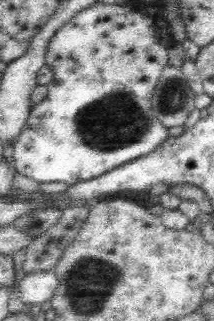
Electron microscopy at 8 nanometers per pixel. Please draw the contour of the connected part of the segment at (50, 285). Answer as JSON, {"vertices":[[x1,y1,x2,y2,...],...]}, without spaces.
{"vertices":[[53,270,37,271,25,277,19,277,16,290,22,303,39,303,52,298,59,286,57,274]]}

